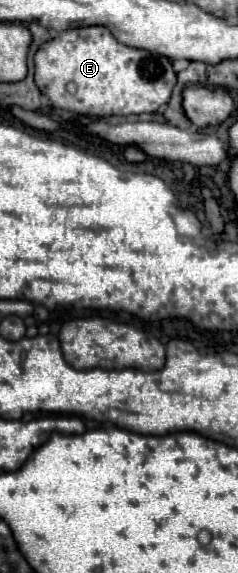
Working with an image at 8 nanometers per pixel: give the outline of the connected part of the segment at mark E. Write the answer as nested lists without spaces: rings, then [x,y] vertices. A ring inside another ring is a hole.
[[[84,26],[62,32],[58,38],[40,46],[40,50],[34,56],[34,62],[36,62],[34,82],[40,88],[40,92],[50,98],[54,108],[68,110],[74,114],[86,114],[98,118],[130,116],[144,112],[154,114],[160,106],[168,104],[172,90],[176,86],[176,72],[166,56],[120,44],[104,26]]]

